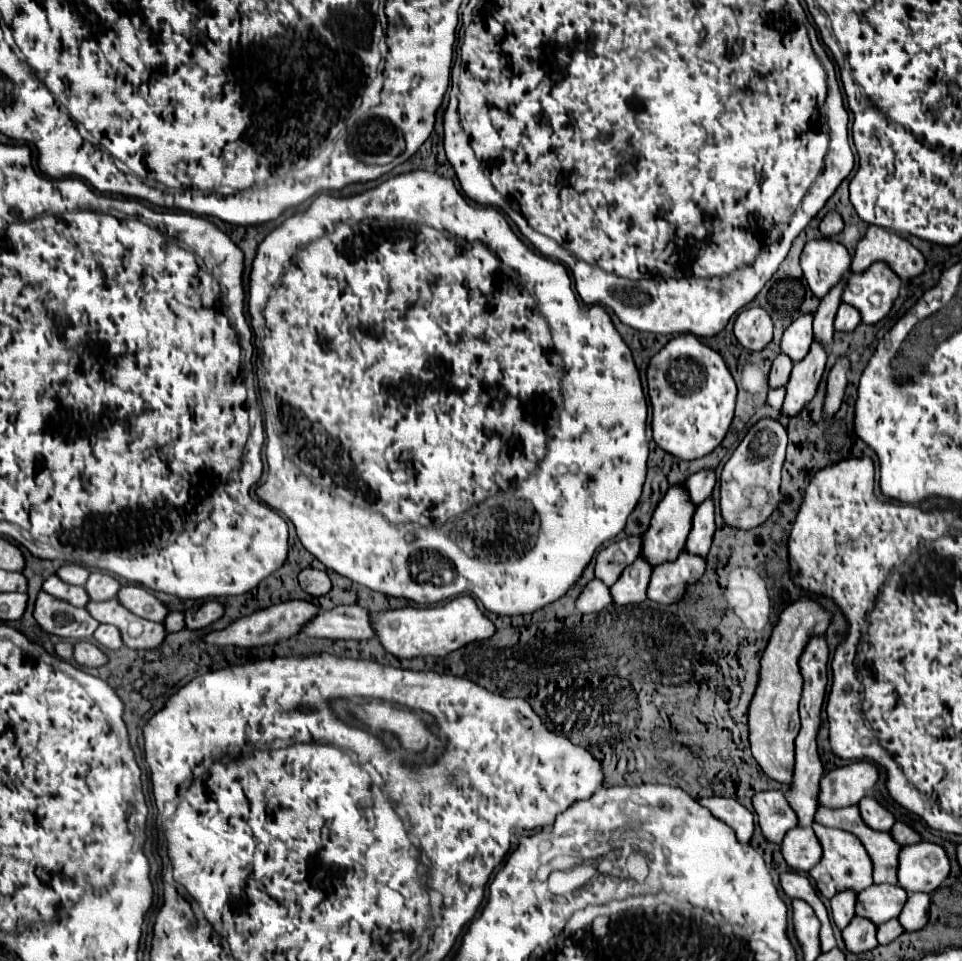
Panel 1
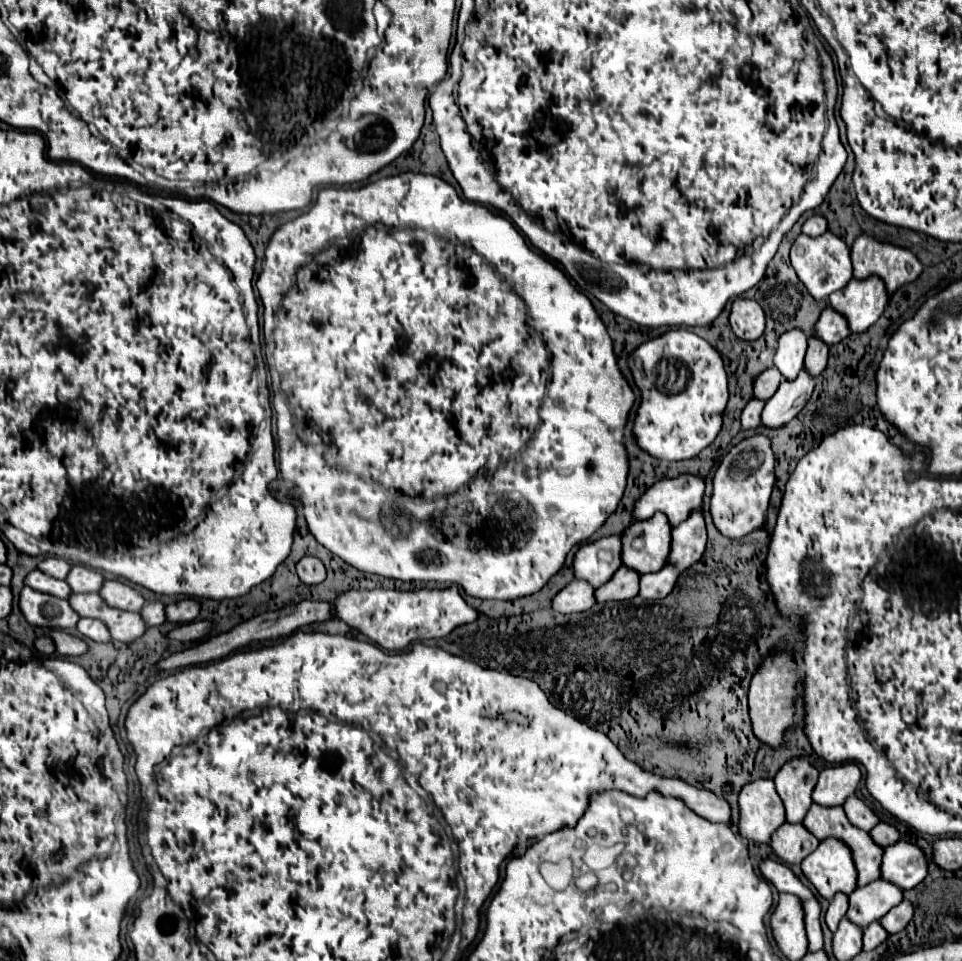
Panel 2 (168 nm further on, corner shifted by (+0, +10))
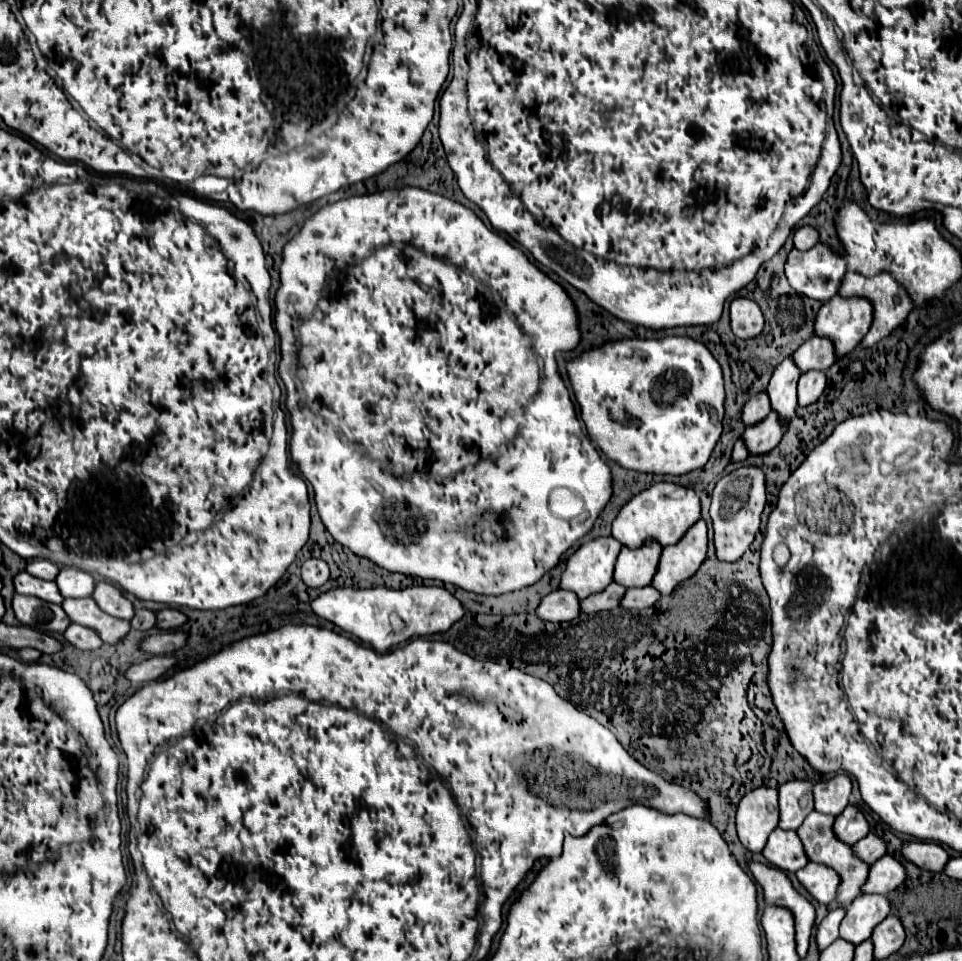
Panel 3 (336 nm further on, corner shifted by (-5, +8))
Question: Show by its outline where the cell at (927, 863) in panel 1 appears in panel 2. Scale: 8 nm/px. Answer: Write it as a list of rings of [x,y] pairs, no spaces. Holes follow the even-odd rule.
[[[896,842],[894,846],[886,846],[886,856],[882,858],[882,878],[900,886],[902,890],[912,890],[916,888],[924,878],[928,876],[928,856],[924,854],[922,848],[910,842]]]

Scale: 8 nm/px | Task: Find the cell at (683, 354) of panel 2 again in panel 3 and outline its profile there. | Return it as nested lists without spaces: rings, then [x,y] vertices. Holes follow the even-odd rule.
[[[673,336],[673,338],[661,338],[661,340],[625,338],[625,340],[605,342],[603,346],[593,348],[593,350],[585,350],[579,358],[567,362],[567,376],[569,376],[569,382],[573,386],[575,398],[581,406],[587,434],[589,434],[591,442],[595,442],[609,460],[615,460],[619,466],[623,466],[627,470],[635,470],[635,472],[643,472],[643,474],[671,474],[671,476],[687,474],[691,470],[699,470],[707,464],[707,460],[709,460],[709,456],[711,456],[711,452],[721,436],[725,390],[723,390],[723,374],[721,374],[719,362],[713,358],[713,354],[701,342],[695,342],[687,336]]]

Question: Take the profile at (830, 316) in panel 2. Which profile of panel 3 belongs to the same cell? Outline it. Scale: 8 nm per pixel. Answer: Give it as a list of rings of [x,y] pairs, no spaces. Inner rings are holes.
[[[811,336],[811,340],[807,340],[807,344],[801,344],[793,354],[793,362],[801,374],[809,370],[827,372],[835,358],[837,356],[831,352],[831,344],[827,344],[827,340],[819,340],[819,336]]]

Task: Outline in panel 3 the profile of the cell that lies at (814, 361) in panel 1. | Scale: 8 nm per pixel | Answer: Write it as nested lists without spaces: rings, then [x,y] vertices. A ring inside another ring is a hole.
[[[769,414],[767,420],[763,420],[763,424],[745,428],[741,438],[749,454],[761,456],[761,454],[769,454],[781,442],[783,434],[785,434],[785,428],[779,428],[779,422]]]

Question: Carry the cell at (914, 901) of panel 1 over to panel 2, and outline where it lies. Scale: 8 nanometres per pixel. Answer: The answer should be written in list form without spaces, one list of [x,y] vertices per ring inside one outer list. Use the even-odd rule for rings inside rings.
[[[904,900],[898,906],[894,906],[894,910],[890,910],[890,914],[880,918],[882,926],[888,930],[888,934],[900,932],[914,918],[914,906],[910,906],[910,904],[912,904],[910,900]]]

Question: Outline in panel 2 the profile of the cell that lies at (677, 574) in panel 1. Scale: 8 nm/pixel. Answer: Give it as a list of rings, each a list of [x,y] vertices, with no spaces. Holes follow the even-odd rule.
[[[666,564],[660,572],[644,574],[640,578],[640,596],[650,598],[650,600],[666,598],[672,592],[678,576],[680,576],[680,570],[672,564]]]

